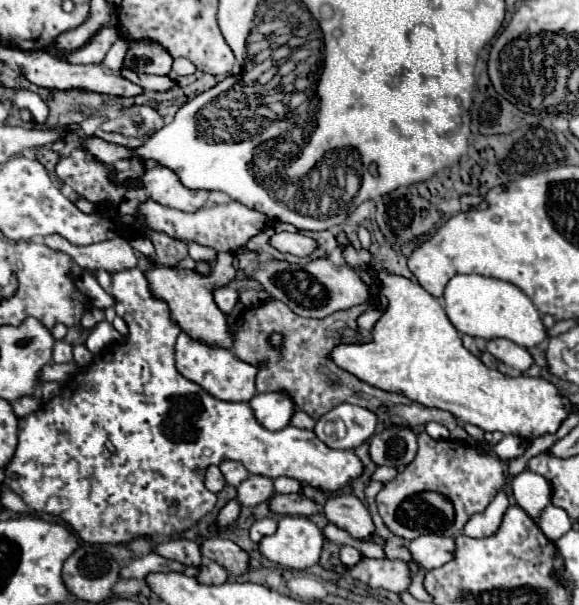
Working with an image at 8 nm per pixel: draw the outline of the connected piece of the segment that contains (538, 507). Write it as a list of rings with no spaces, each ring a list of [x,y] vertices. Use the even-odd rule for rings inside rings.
[[[525,470],[511,480],[511,488],[517,504],[537,522],[543,508],[551,502],[549,482],[543,476],[531,470]]]

